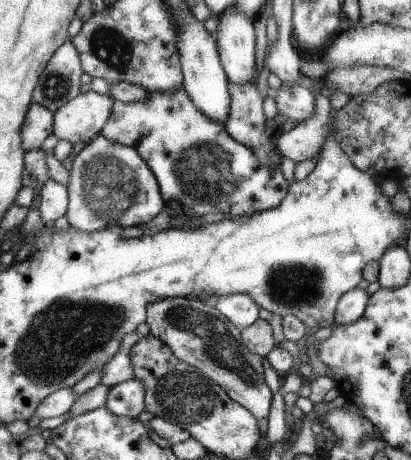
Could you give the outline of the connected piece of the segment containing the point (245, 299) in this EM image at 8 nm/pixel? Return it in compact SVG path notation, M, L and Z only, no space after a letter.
M248 293L220 295L213 304L240 331L259 319L260 307Z

